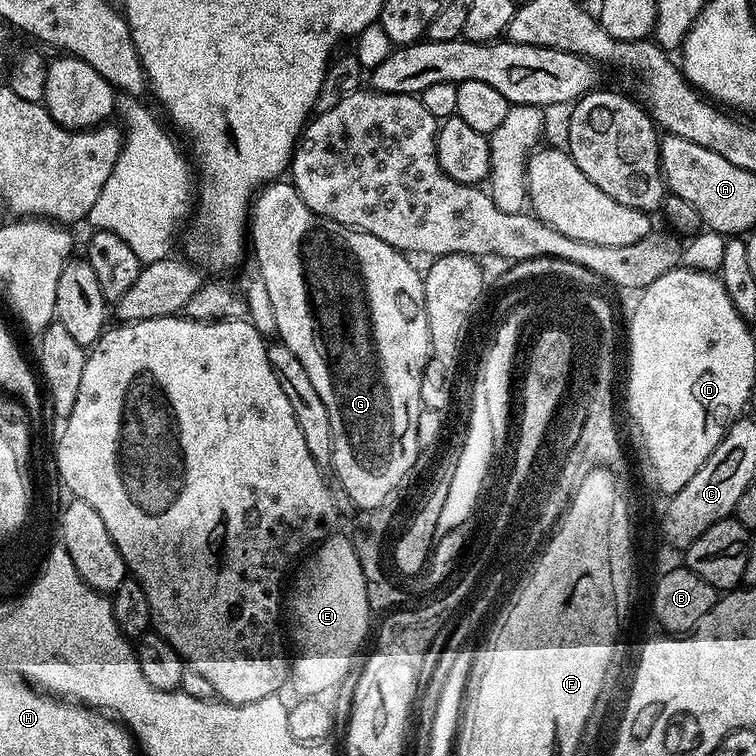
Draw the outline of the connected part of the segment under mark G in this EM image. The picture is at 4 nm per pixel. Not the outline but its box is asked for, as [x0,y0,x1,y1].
[250,182,430,510]

